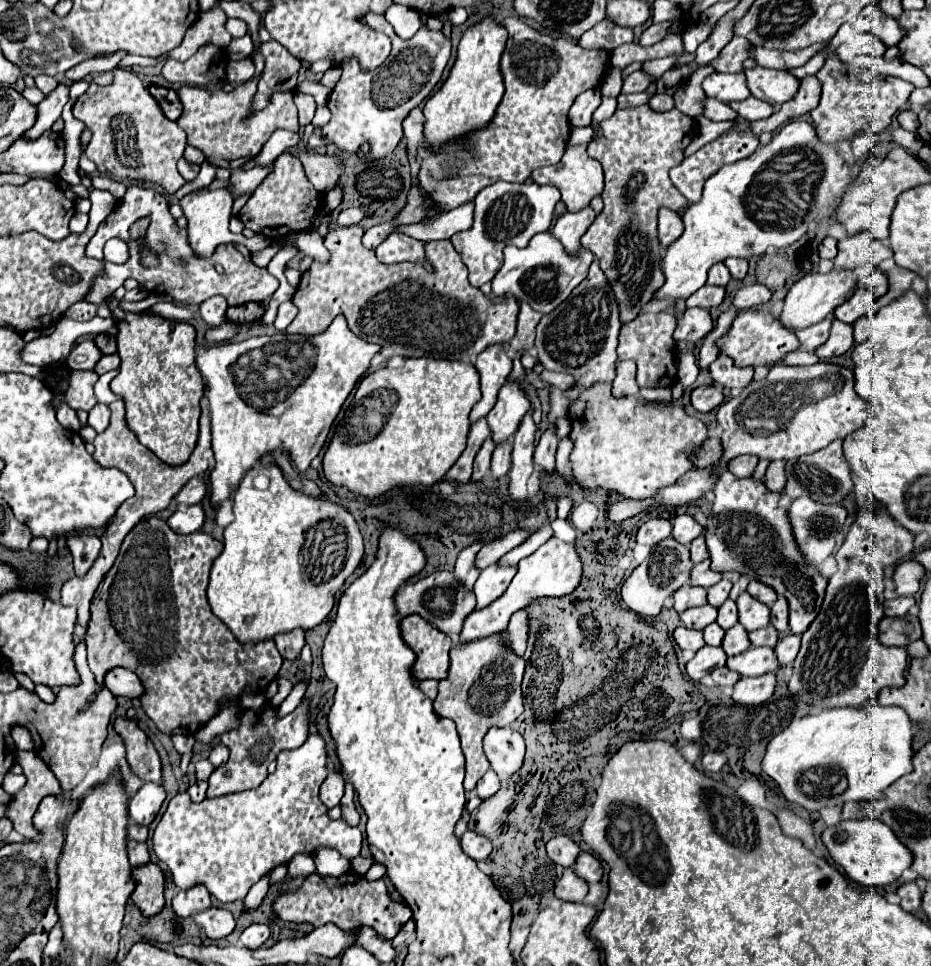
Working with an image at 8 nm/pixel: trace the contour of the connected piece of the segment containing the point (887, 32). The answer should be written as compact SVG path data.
M868 4L854 22L858 32L870 32L880 36L886 46L896 46L902 38L902 30L892 16L886 16L876 4Z

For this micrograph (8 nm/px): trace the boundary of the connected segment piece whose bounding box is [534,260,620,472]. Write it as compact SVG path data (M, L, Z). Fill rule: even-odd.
M594 260L588 276L576 290L570 294L568 302L562 302L556 310L542 316L536 326L536 350L538 360L546 370L566 372L576 378L572 390L558 390L552 386L550 390L550 410L548 410L548 428L542 432L540 442L534 452L534 462L540 464L546 472L554 472L554 454L558 446L556 436L556 420L568 418L568 402L580 394L580 390L594 386L596 382L612 382L616 376L616 344L620 332L620 312L616 306L616 298L604 272Z

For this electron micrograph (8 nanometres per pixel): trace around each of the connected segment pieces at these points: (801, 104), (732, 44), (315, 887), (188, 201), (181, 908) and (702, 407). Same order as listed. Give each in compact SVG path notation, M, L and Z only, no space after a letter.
M808 76L808 78L800 80L800 88L798 88L796 98L792 98L790 102L784 102L780 106L780 110L774 112L770 118L750 122L748 126L754 136L760 136L764 132L776 132L784 122L812 112L814 106L818 104L818 100L820 100L820 82L816 76Z
M734 36L726 46L724 50L718 54L718 58L714 58L710 64L706 66L712 66L716 72L732 72L732 74L738 74L738 72L744 72L744 62L748 58L752 58L752 44L746 40L746 38L740 38L740 36Z
M348 870L344 876L338 878L324 878L320 874L312 874L304 880L302 888L294 894L280 896L274 902L274 912L284 922L310 922L312 926L324 926L332 922L340 926L340 930L354 930L356 926L370 926L376 934L382 934L384 940L392 940L398 930L410 920L412 912L406 904L396 904L390 900L386 892L384 880L366 882L362 876Z
M204 190L204 192L190 192L180 200L180 208L184 212L184 218L188 220L188 244L196 252L198 258L210 258L216 250L216 246L226 243L237 243L246 246L251 253L263 250L271 243L270 238L263 234L255 234L251 238L246 238L243 234L232 234L228 230L230 222L230 212L232 212L232 202L234 198L230 196L228 190Z
M200 884L192 886L192 890L178 890L178 894L172 898L172 908L182 918L192 916L200 910L210 908L210 894Z
M698 386L690 392L690 402L698 412L710 412L724 402L724 394L716 386Z

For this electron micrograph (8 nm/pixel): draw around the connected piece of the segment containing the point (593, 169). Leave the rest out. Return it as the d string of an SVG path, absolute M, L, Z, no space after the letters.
M568 146L566 154L562 156L562 160L558 164L536 168L532 172L532 180L536 184L556 186L560 190L560 194L562 194L562 202L566 204L568 212L584 210L590 204L590 200L602 192L602 186L604 186L602 166L600 166L600 162L596 162L594 158L590 158L586 154L586 146Z

